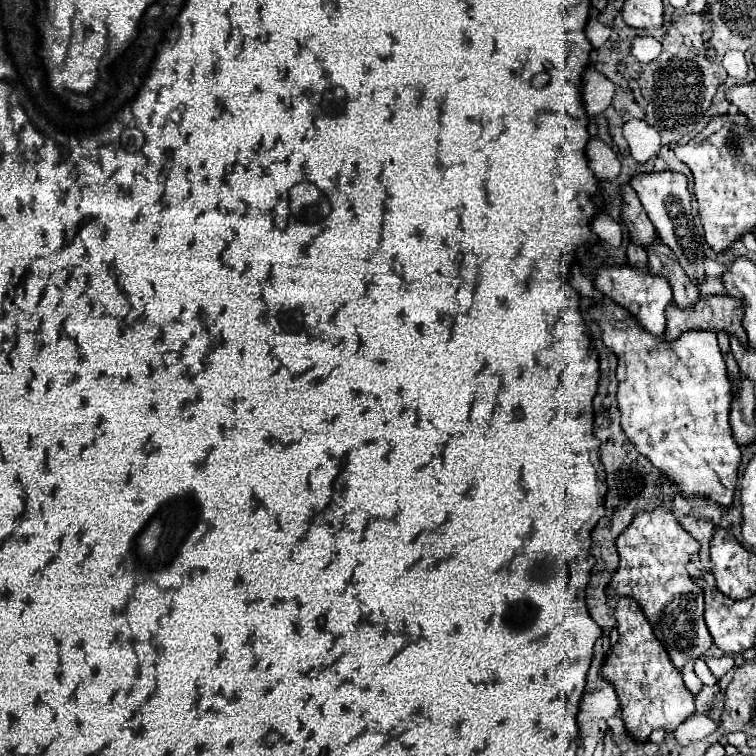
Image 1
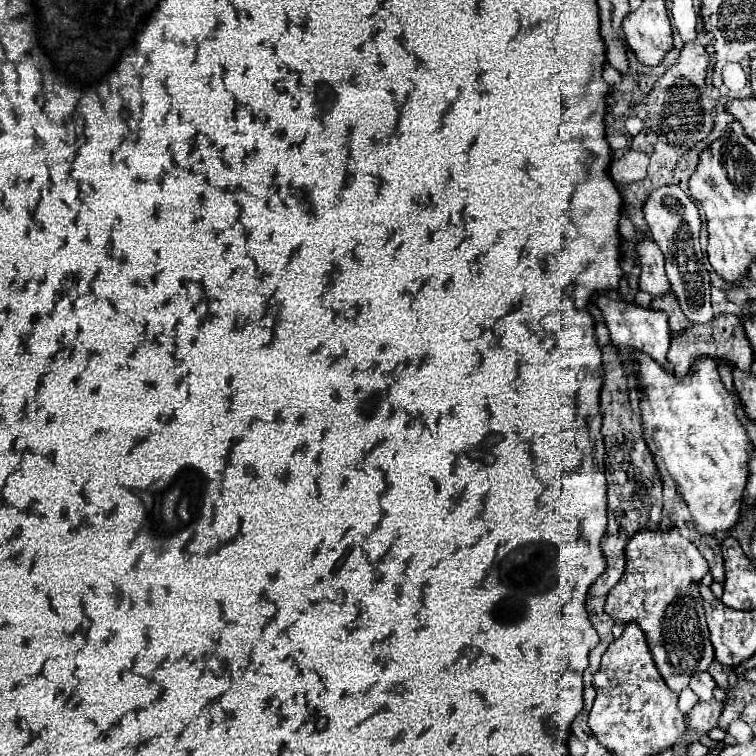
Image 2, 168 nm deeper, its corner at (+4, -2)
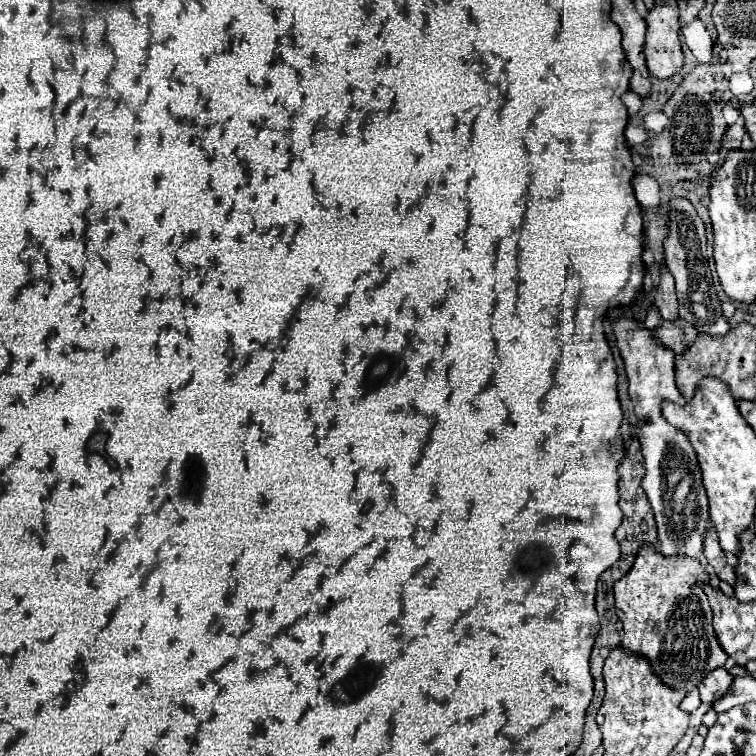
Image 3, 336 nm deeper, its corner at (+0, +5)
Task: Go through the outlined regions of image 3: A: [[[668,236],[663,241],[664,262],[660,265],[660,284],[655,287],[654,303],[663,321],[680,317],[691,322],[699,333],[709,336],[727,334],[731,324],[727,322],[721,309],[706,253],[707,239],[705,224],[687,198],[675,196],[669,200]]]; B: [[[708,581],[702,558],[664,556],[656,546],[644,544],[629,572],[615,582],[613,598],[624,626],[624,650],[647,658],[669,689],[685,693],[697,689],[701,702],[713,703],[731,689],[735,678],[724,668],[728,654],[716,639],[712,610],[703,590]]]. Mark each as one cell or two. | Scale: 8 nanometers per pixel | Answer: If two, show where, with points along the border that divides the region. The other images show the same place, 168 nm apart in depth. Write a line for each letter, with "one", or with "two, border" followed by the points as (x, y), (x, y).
A: two, border (663, 265), (667, 267), (674, 281), (674, 290), (678, 304), (677, 313), (679, 316)
B: two, border (723, 667), (720, 666), (712, 669), (698, 683), (697, 688)

